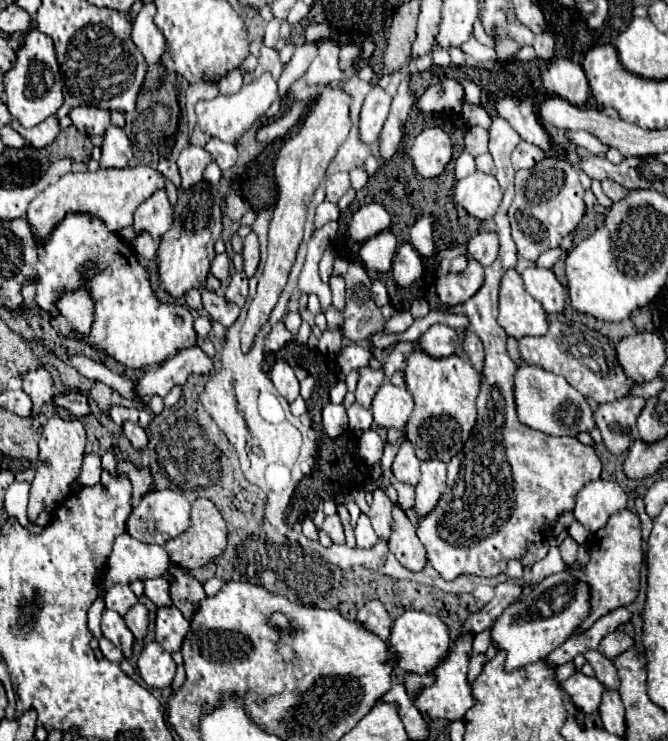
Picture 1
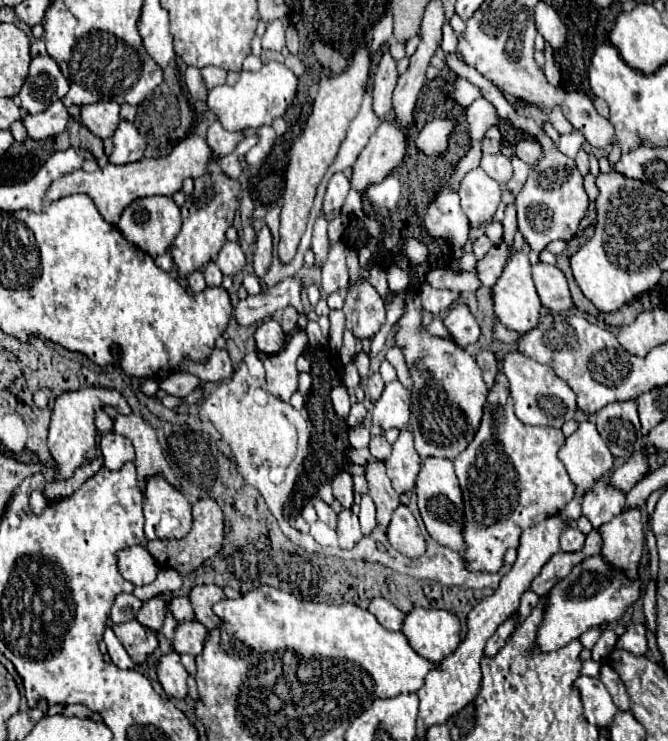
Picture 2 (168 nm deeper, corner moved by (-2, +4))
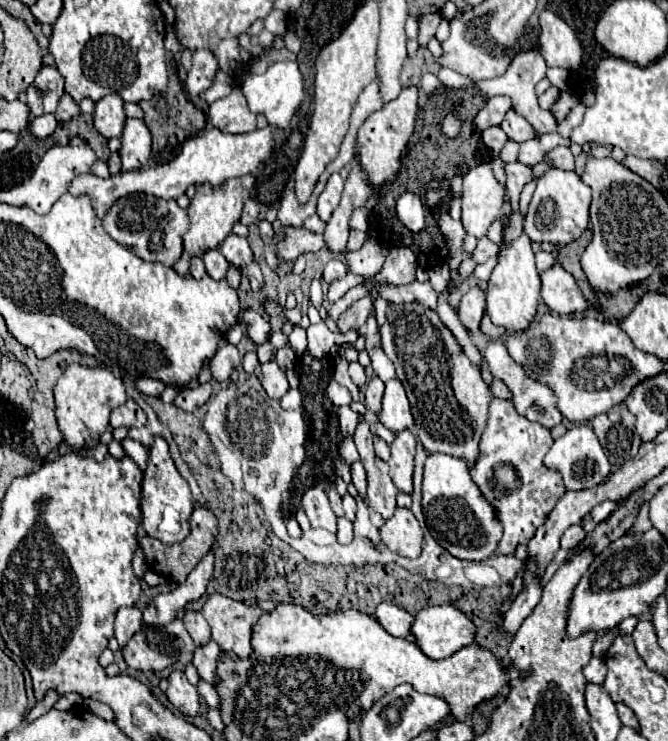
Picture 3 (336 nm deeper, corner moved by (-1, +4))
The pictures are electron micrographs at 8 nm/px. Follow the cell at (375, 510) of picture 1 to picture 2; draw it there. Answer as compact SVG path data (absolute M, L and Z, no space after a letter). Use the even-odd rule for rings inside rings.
M382 460L366 462L366 480L368 480L368 494L378 510L378 524L386 526L390 522L392 512L400 506L400 496L392 488L392 482L386 474L386 466Z

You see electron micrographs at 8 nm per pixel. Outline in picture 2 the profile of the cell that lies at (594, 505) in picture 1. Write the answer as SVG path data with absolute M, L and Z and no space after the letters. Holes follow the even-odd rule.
M598 480L582 500L582 514L592 522L594 528L600 528L602 524L610 522L614 516L618 516L624 510L624 492L616 492L614 488L608 488L606 482Z

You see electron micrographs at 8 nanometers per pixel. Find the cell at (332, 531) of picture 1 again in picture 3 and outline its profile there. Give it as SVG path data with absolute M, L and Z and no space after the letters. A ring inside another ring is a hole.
M321 486L309 488L301 500L301 506L307 512L313 526L323 526L331 532L337 532L337 524L335 524L337 516L333 514L331 504L327 500L327 494L323 492Z

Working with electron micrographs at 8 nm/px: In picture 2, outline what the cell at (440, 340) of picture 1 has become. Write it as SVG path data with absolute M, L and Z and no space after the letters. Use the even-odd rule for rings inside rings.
M456 304L444 318L444 324L452 334L452 340L462 348L474 344L480 336L478 322L466 304Z

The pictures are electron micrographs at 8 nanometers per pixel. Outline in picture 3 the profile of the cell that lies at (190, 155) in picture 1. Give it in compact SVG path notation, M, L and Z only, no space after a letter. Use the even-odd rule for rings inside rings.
M239 88L209 106L209 120L215 128L227 134L243 134L255 130L255 114L249 112L247 100Z

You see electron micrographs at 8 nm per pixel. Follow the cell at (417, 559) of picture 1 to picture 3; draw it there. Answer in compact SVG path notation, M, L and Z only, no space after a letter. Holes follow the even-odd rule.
M397 508L395 514L379 528L379 532L389 550L407 558L417 558L421 554L423 532L411 510Z

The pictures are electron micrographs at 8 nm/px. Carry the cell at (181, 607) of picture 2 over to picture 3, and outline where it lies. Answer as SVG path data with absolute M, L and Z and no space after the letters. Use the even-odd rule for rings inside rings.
M185 610L183 614L183 624L189 632L189 636L195 640L195 644L205 644L211 638L211 628L201 616L201 612L195 610Z

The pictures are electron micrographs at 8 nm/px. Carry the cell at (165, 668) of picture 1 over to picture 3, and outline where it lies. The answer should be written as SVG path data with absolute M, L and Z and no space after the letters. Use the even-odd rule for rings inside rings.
M171 670L169 678L169 688L167 688L167 698L169 702L185 716L197 716L201 700L197 694L197 688L193 684L189 684L187 676L183 670Z

